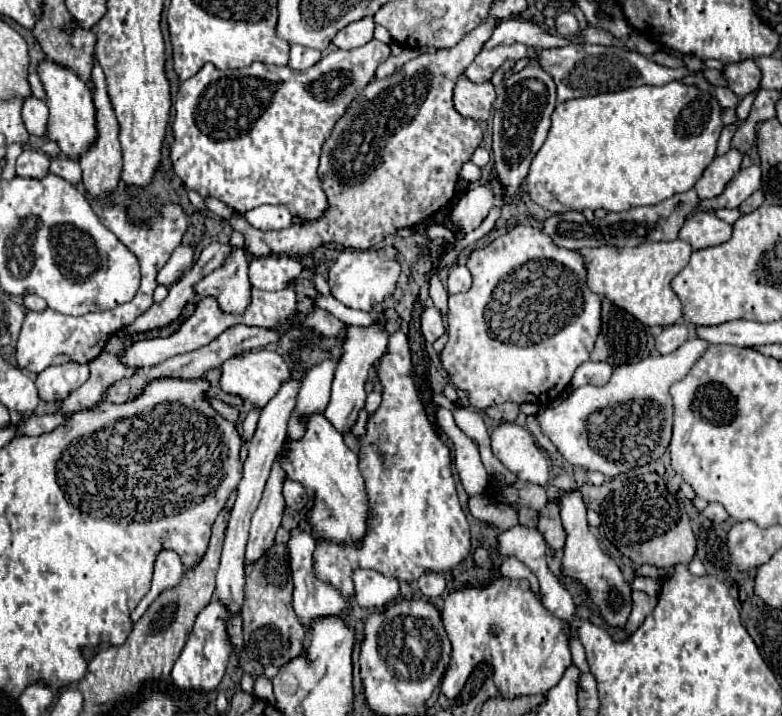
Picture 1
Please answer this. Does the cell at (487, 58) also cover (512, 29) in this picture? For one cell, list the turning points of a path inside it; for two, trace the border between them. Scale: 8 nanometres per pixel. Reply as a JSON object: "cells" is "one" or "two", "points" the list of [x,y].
{"cells":"two","points":[[484,48],[497,47],[498,45],[511,45],[512,43],[523,43],[524,45],[527,45],[527,48],[530,50]]}

